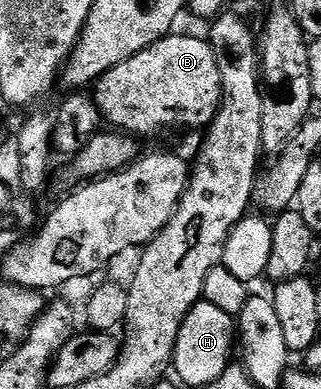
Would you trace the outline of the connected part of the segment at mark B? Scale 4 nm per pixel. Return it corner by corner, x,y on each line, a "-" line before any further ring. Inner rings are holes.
174,32
104,74
95,83
92,95
107,123
135,137
152,136
164,128
202,130
212,122
220,106
221,72
207,39

